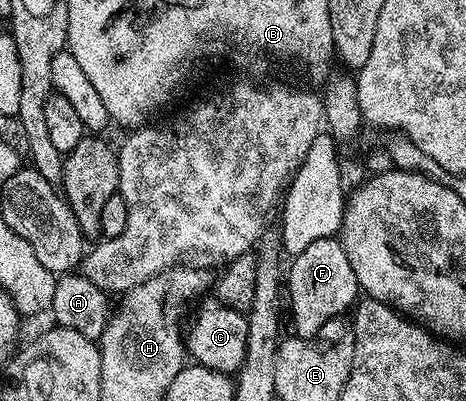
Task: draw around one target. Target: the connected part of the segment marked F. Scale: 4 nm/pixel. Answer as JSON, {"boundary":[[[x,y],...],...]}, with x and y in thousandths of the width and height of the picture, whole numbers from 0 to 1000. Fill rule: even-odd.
{"boundary":[[[725,591],[672,599],[655,628],[631,636],[622,651],[624,673],[620,663],[612,683],[612,723],[624,731],[624,803],[639,840],[667,848],[725,783],[745,771],[747,781],[764,761],[775,726],[766,688],[758,688],[758,658],[749,658],[749,638],[740,638],[740,618]]]}

